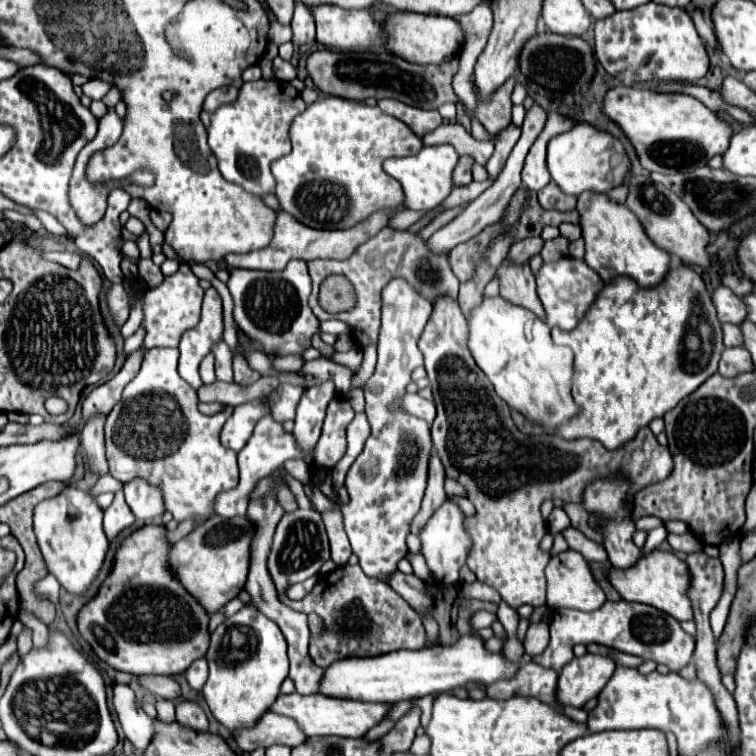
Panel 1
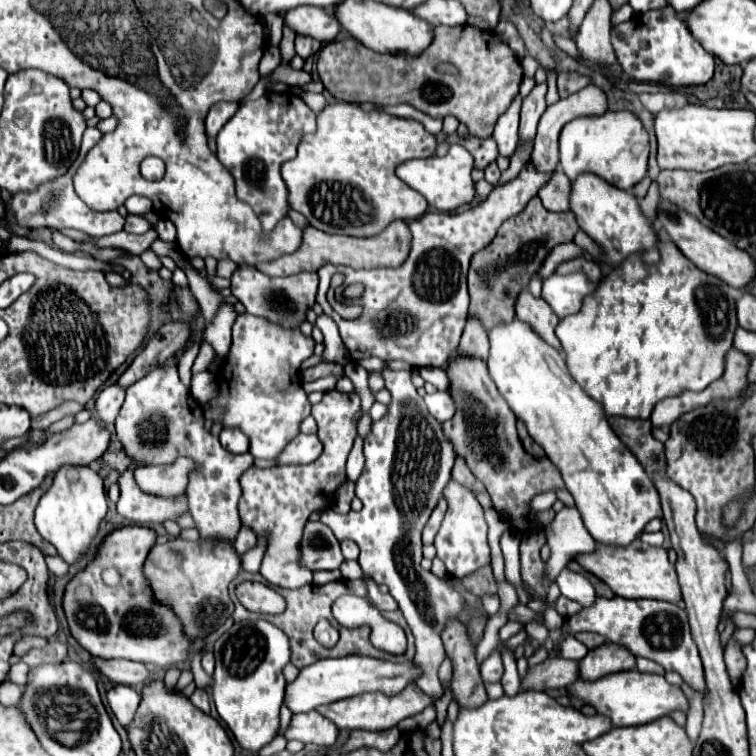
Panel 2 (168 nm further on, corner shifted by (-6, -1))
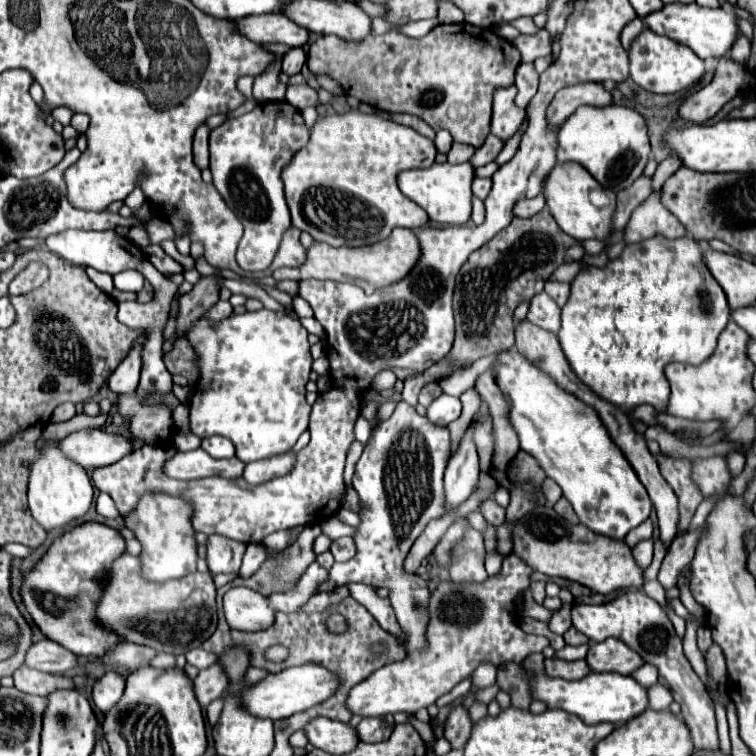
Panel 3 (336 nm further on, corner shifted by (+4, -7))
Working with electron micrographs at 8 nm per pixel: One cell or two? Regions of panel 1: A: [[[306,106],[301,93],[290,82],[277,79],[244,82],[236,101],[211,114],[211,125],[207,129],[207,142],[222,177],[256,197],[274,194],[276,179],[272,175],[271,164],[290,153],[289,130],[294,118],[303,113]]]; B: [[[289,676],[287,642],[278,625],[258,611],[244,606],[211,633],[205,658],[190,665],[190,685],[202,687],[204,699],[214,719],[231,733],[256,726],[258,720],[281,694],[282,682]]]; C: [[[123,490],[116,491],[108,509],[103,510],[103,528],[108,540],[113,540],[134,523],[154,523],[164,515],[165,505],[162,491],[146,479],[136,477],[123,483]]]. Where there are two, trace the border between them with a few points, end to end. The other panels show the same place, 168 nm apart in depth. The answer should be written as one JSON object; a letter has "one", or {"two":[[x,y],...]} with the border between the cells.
{"A":"one","B":{"two":[[205,657],[208,665],[208,675],[204,684]]},"C":{"two":[[123,490],[125,502],[138,521]]}}

